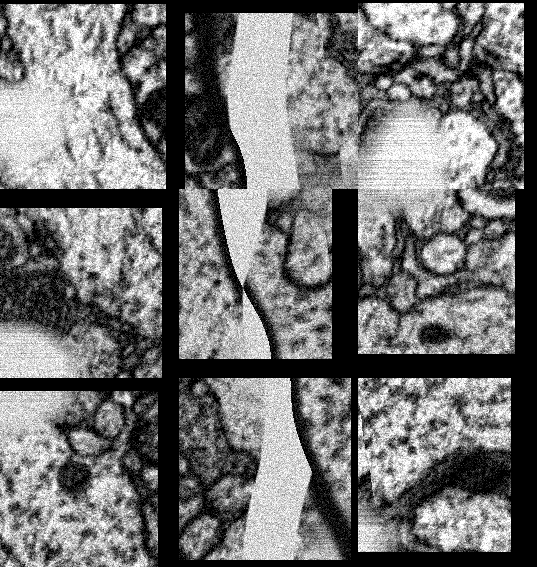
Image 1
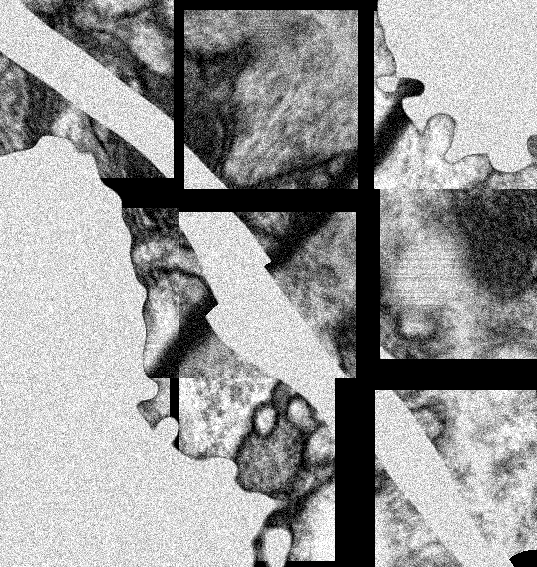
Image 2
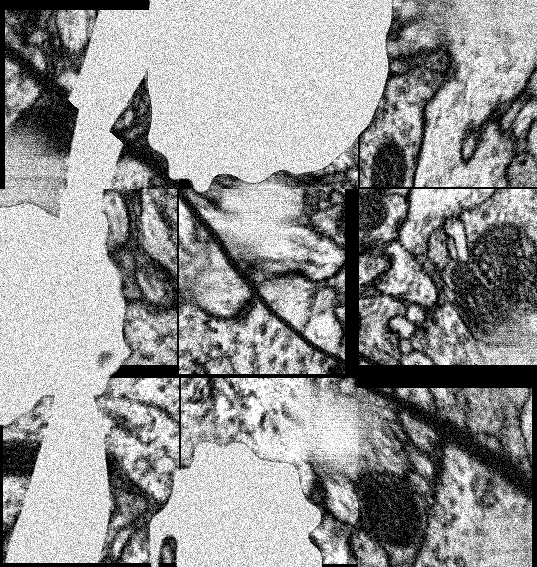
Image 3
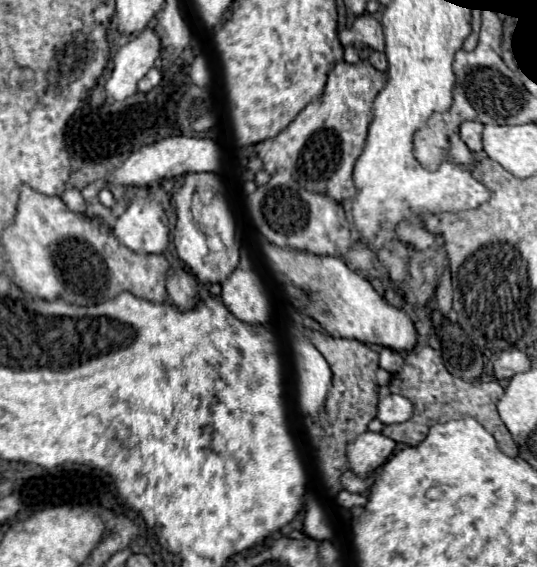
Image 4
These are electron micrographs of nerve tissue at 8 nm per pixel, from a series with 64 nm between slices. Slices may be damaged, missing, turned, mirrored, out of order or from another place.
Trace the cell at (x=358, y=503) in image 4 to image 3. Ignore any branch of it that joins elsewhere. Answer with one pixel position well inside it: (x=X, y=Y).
(x=417, y=482)

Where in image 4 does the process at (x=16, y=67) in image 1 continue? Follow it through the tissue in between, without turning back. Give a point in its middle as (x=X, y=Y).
(x=471, y=133)

